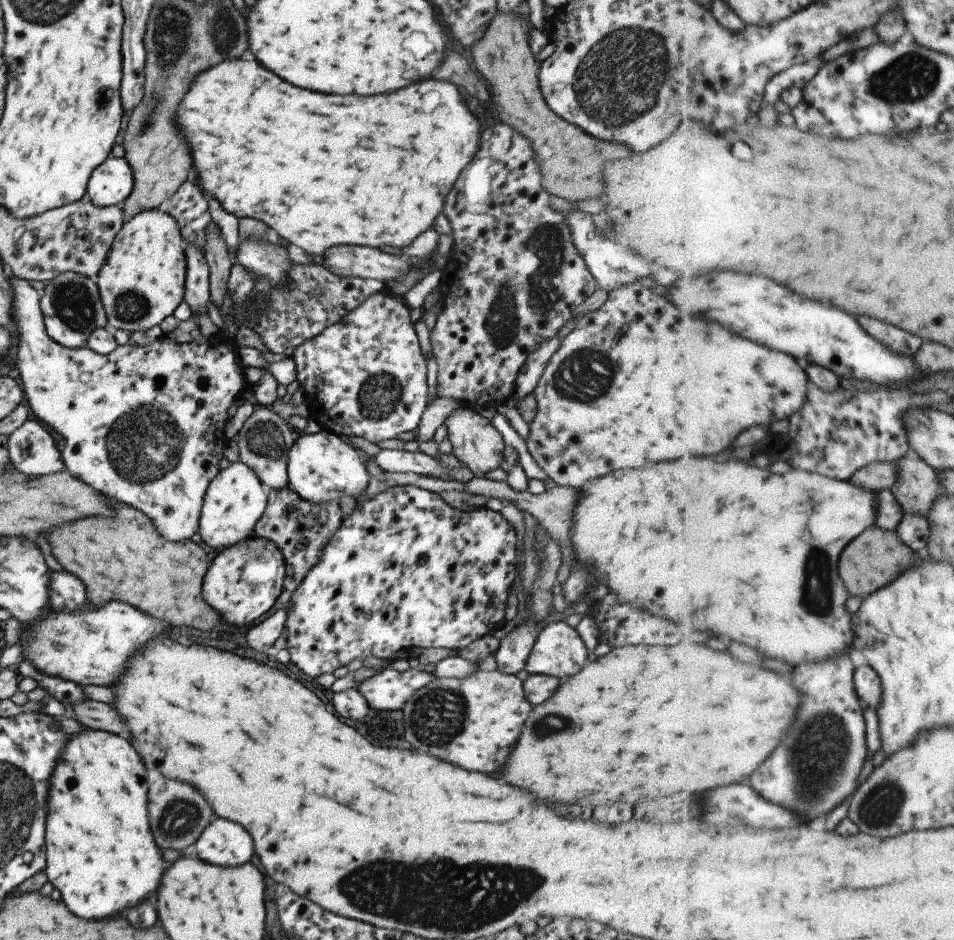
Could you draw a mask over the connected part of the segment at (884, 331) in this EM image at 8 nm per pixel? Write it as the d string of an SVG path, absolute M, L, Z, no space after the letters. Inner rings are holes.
M861 316L859 318L861 324L865 324L865 330L873 336L877 336L877 340L883 340L883 344L889 344L893 350L905 354L905 356L915 356L917 350L921 350L923 340L915 334L909 334L897 326L885 324L881 320L869 318L869 316Z

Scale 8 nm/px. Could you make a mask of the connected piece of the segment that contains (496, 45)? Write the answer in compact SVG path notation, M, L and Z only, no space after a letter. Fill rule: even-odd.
M496 12L482 37L477 42L474 42L470 48L475 68L487 82L490 102L493 102L493 106L495 106L499 122L511 127L525 140L529 141L534 154L534 161L538 166L541 186L551 196L557 196L557 198L563 198L563 200L568 200L569 202L577 202L577 200L589 197L600 197L603 188L600 169L602 164L605 161L625 158L629 156L631 150L625 145L610 143L589 136L589 134L584 133L574 124L568 123L560 116L557 116L545 104L538 83L537 61L527 44L526 32L529 27L533 27L530 22L520 19L514 12L506 15Z

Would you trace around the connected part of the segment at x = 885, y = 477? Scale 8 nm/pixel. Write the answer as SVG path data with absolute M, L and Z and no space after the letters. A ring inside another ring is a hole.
M871 463L852 476L851 482L859 488L878 493L891 490L898 477L897 463Z

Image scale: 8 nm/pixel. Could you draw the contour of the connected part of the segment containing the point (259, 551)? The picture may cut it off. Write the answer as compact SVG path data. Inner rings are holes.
M253 535L221 549L202 578L201 596L231 626L249 626L267 611L282 591L284 558L270 540Z

